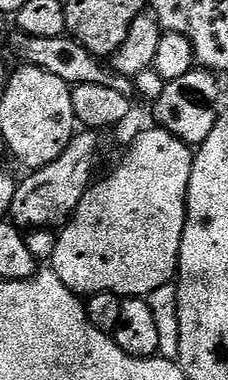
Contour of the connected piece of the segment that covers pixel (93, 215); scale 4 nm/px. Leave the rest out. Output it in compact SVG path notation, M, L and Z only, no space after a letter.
M151 126L148 132L143 132L136 138L135 145L124 154L123 161L104 180L96 179L92 183L85 198L81 198L71 219L62 225L61 231L58 233L57 250L49 262L50 267L57 274L57 278L61 278L61 282L68 290L83 298L92 296L94 292L112 292L124 298L146 298L153 294L153 290L157 290L157 286L165 286L176 279L179 270L181 238L187 221L187 191L189 190L192 159L192 149L185 142L181 142L173 134L166 132L164 128Z

